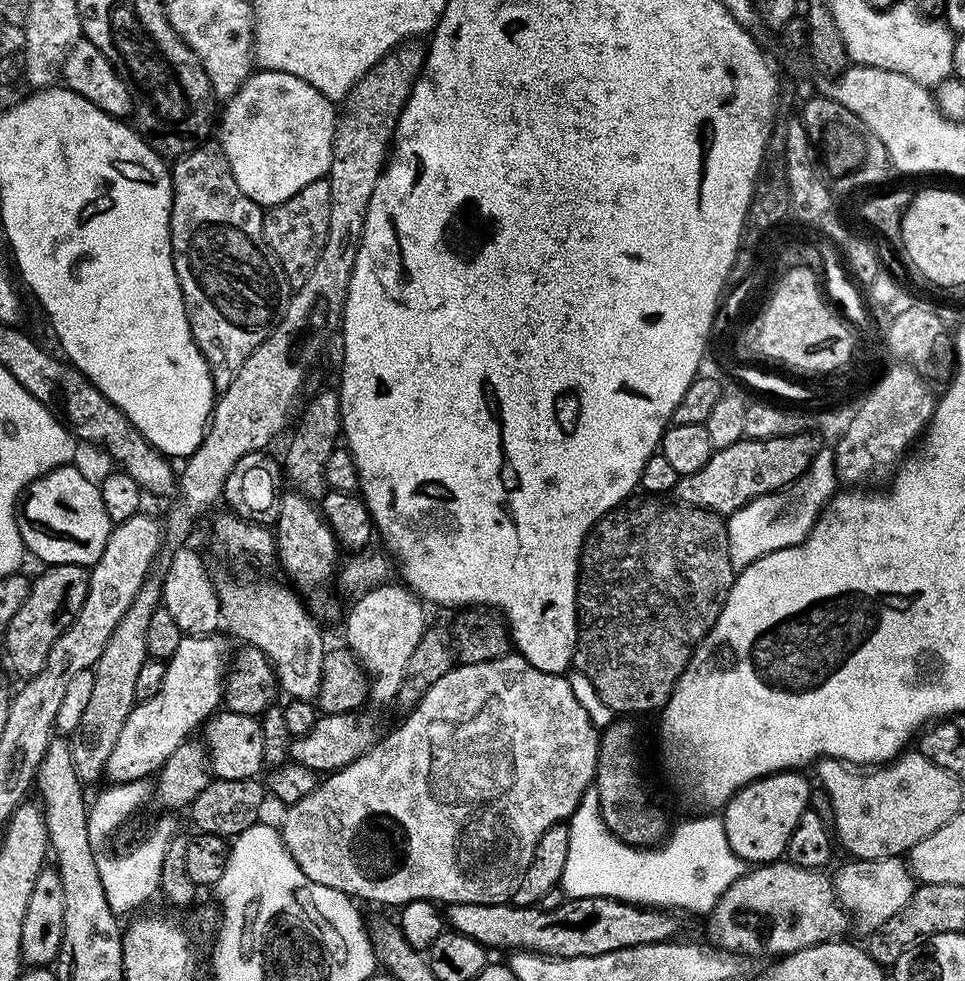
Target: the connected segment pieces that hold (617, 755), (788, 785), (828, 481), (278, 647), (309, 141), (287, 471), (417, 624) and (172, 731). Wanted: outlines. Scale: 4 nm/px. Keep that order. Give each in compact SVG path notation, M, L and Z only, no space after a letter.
M616 718L612 725L600 733L600 753L594 781L595 803L609 832L627 844L656 846L665 839L664 816L652 805L648 788L640 777L640 756L636 753L636 728L631 719Z
M800 770L771 772L738 789L724 805L722 819L726 842L730 842L730 850L741 862L752 866L769 864L787 853L790 834L794 826L798 826L798 818L810 808L808 799L812 796L812 788L804 774Z
M821 447L808 471L795 484L790 484L781 491L754 498L727 517L728 545L733 569L745 568L774 550L782 550L803 542L816 525L816 519L823 512L824 505L837 491L835 451L831 447Z
M224 580L215 587L220 596L223 627L228 627L240 642L266 654L276 671L279 691L293 700L315 701L320 694L326 643L320 633L321 625L302 603L301 597L268 580Z
M253 71L238 94L222 108L222 147L230 162L234 182L242 186L242 194L249 196L255 204L271 206L286 202L286 198L290 198L290 194L298 194L302 186L310 186L310 182L325 179L328 167L332 164L332 147L336 144L338 127L338 112L332 108L335 108L333 101L314 86L302 82L302 78L294 78L294 74Z
M316 392L308 400L300 421L291 429L292 437L288 440L288 449L282 455L282 472L293 489L303 492L309 500L320 502L325 493L326 458L338 447L342 436L340 427L340 393Z
M391 583L374 586L362 592L352 608L347 609L344 623L346 622L345 645L359 658L369 678L369 701L380 706L391 705L401 689L402 675L405 673L407 659L414 654L414 648L421 641L421 636L427 625L424 616L425 605L420 598L405 585L390 586Z
M220 634L210 636L184 636L174 650L174 654L166 661L168 669L166 678L162 682L162 690L154 694L154 698L141 700L134 704L130 710L129 717L126 718L122 732L115 743L114 750L111 751L109 761L106 762L104 772L109 781L117 784L134 782L135 780L148 780L152 775L159 773L160 767L182 746L191 736L192 731L199 729L221 707L224 694L224 677L226 675L226 661L230 656L228 644L220 637Z

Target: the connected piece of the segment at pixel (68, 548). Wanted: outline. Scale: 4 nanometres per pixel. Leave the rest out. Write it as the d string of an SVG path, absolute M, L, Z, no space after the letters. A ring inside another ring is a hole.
M73 466L50 470L28 485L22 500L22 511L16 521L25 549L31 555L33 552L38 559L45 560L43 563L48 566L96 564L114 527L106 514L106 506L102 506L99 484L82 478Z

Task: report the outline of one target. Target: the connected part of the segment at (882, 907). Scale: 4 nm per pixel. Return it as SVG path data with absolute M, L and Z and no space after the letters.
M891 856L881 860L858 860L855 858L847 861L834 875L836 897L840 905L854 921L854 928L861 934L867 934L877 928L886 918L898 914L906 902L910 902L912 891L918 887L907 863L901 857Z

